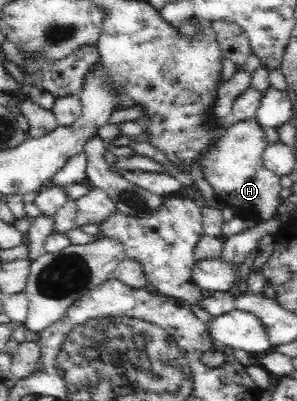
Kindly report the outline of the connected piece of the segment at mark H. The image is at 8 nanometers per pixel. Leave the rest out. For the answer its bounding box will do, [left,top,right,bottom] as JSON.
[202,119,280,221]

